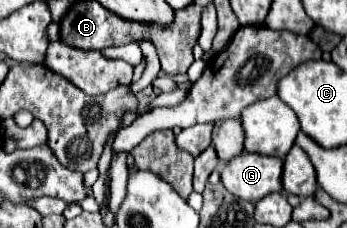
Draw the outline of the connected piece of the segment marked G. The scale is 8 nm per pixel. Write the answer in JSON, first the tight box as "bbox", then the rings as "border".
{"bbox":[220,151,284,203],"border":[[[242,151],[224,165],[220,175],[224,187],[232,195],[256,203],[268,193],[282,191],[282,169],[284,163],[278,157],[264,157]]]}

